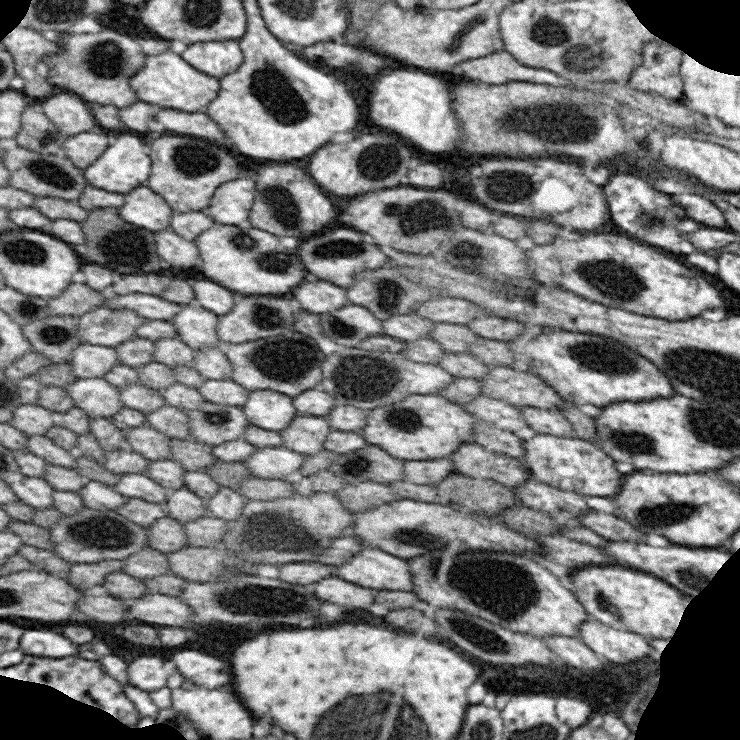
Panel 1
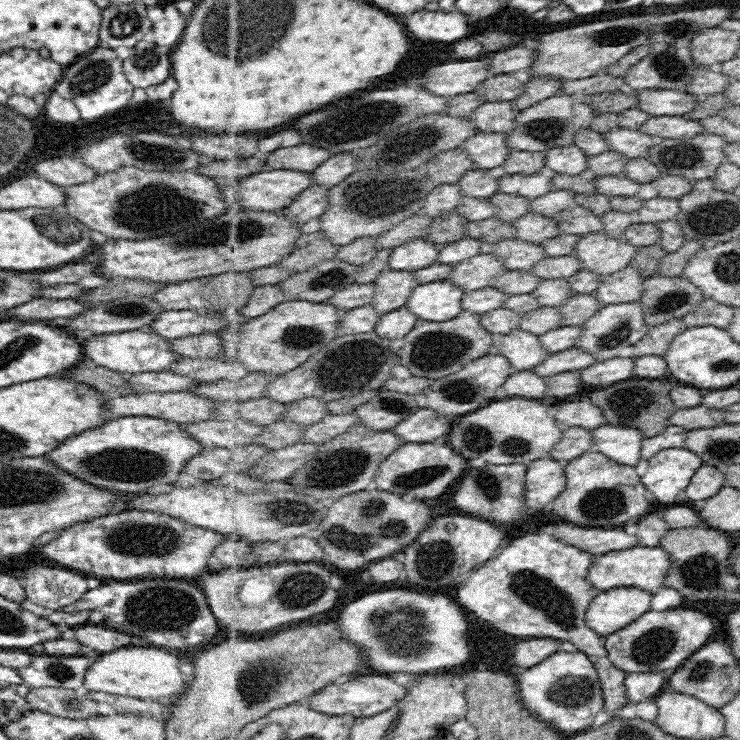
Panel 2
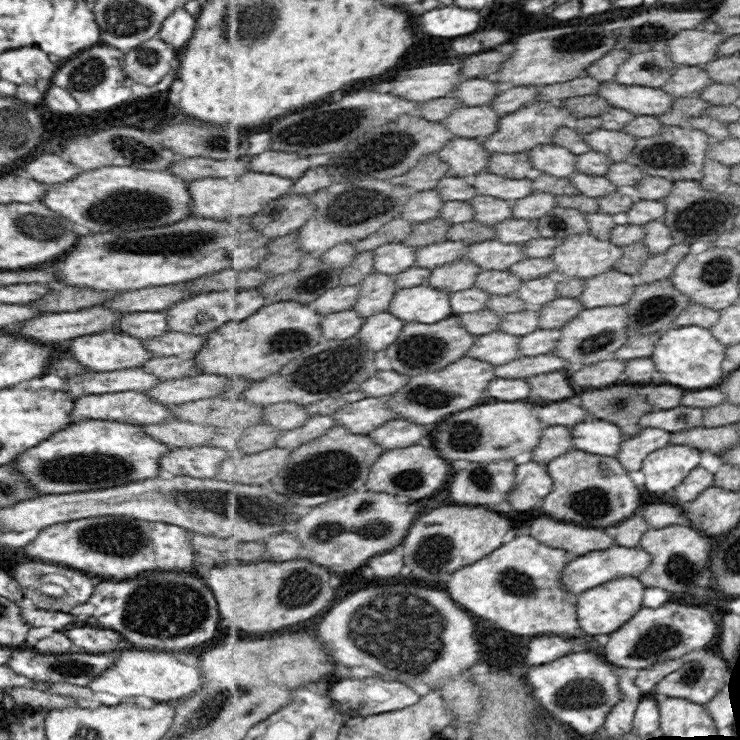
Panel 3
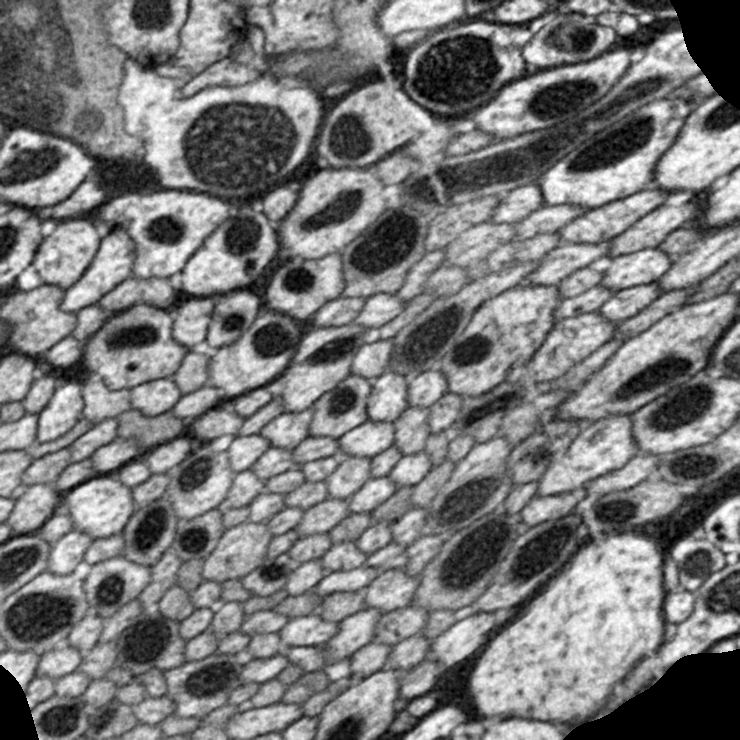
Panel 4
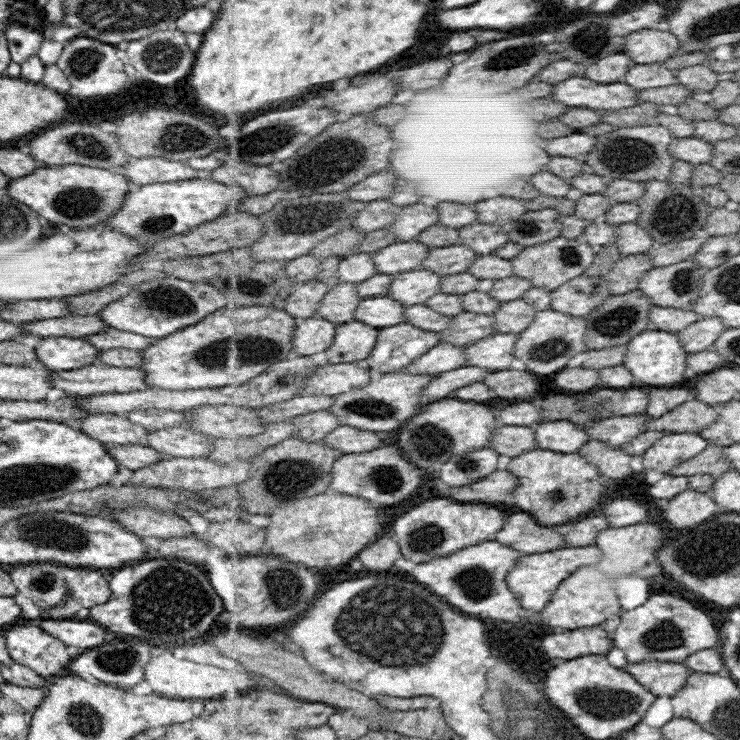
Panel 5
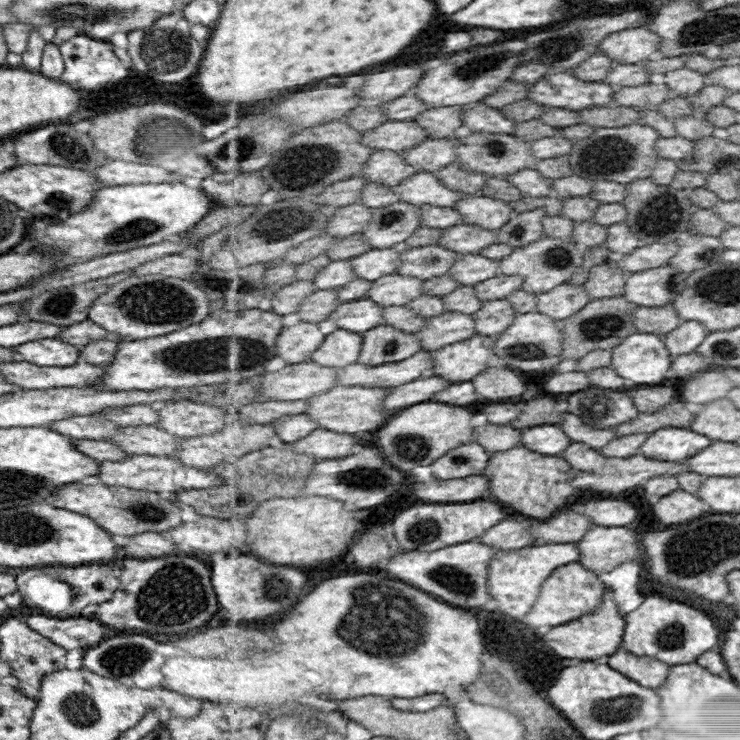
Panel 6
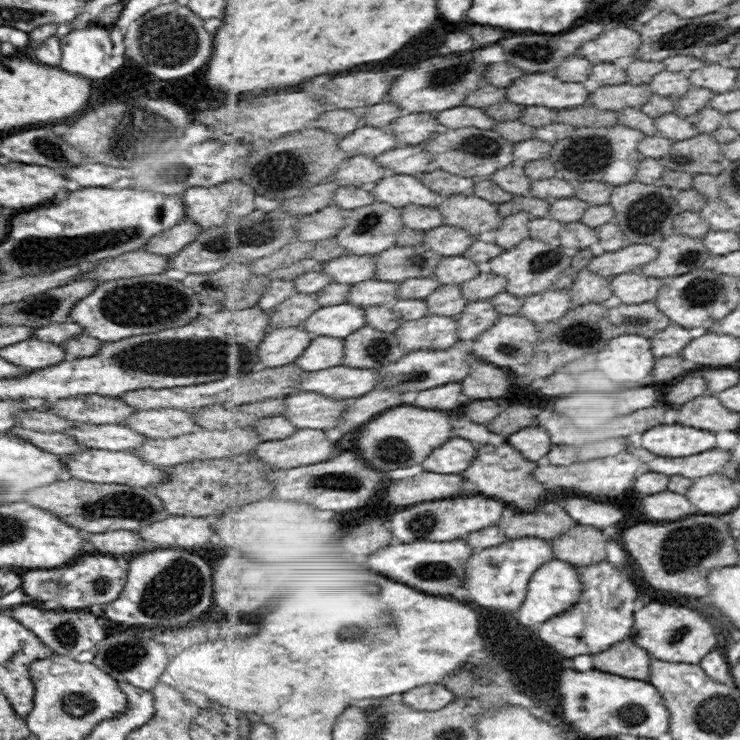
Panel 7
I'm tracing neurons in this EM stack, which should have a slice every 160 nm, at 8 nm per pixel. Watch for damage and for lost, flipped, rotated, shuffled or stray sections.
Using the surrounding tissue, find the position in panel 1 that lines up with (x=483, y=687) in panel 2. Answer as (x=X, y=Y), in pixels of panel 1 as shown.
(x=372, y=33)

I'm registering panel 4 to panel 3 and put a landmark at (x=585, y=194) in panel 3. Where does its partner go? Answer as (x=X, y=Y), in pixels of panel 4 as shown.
(x=248, y=620)

